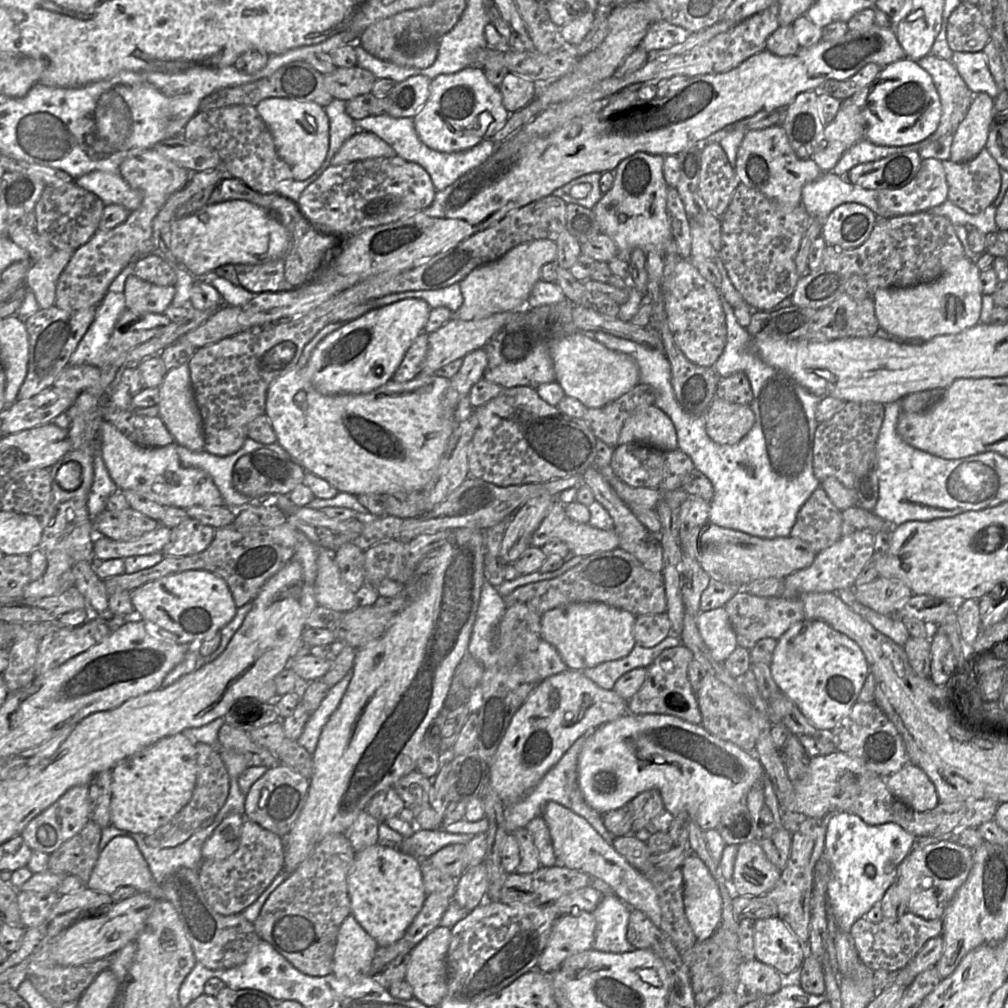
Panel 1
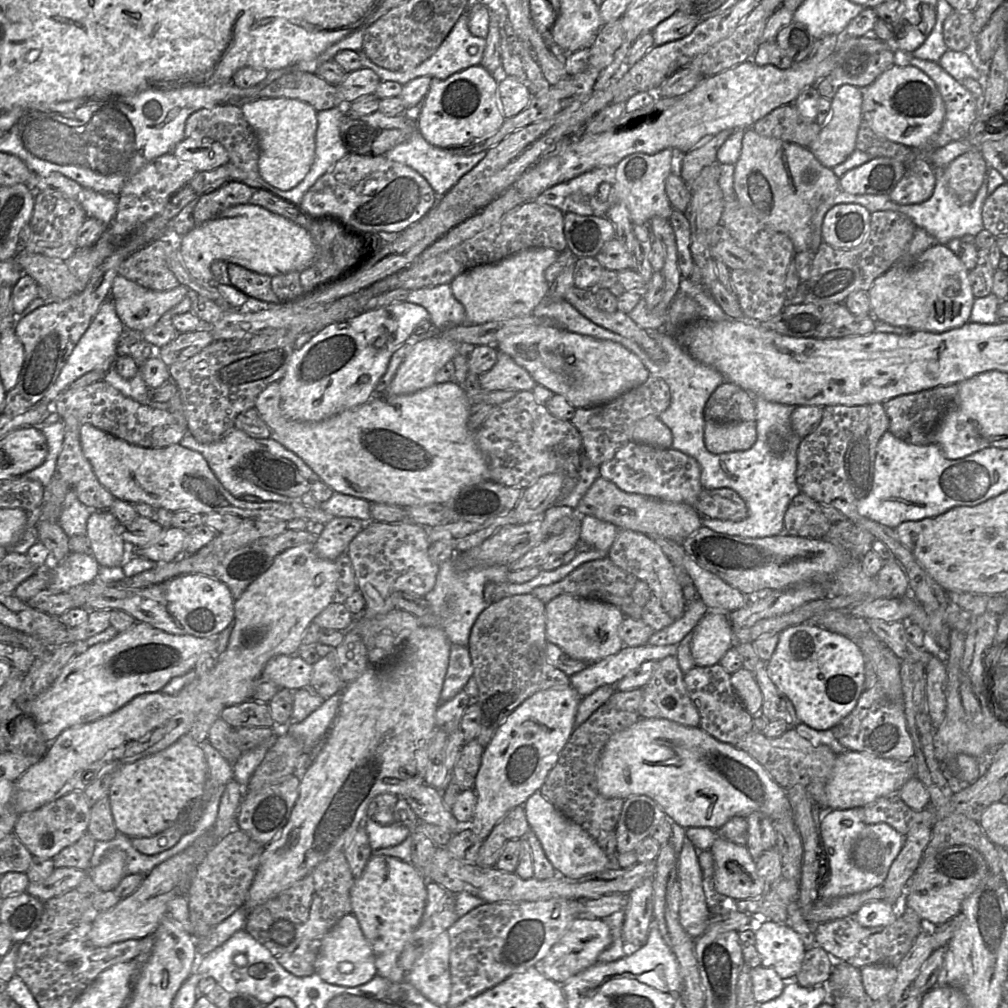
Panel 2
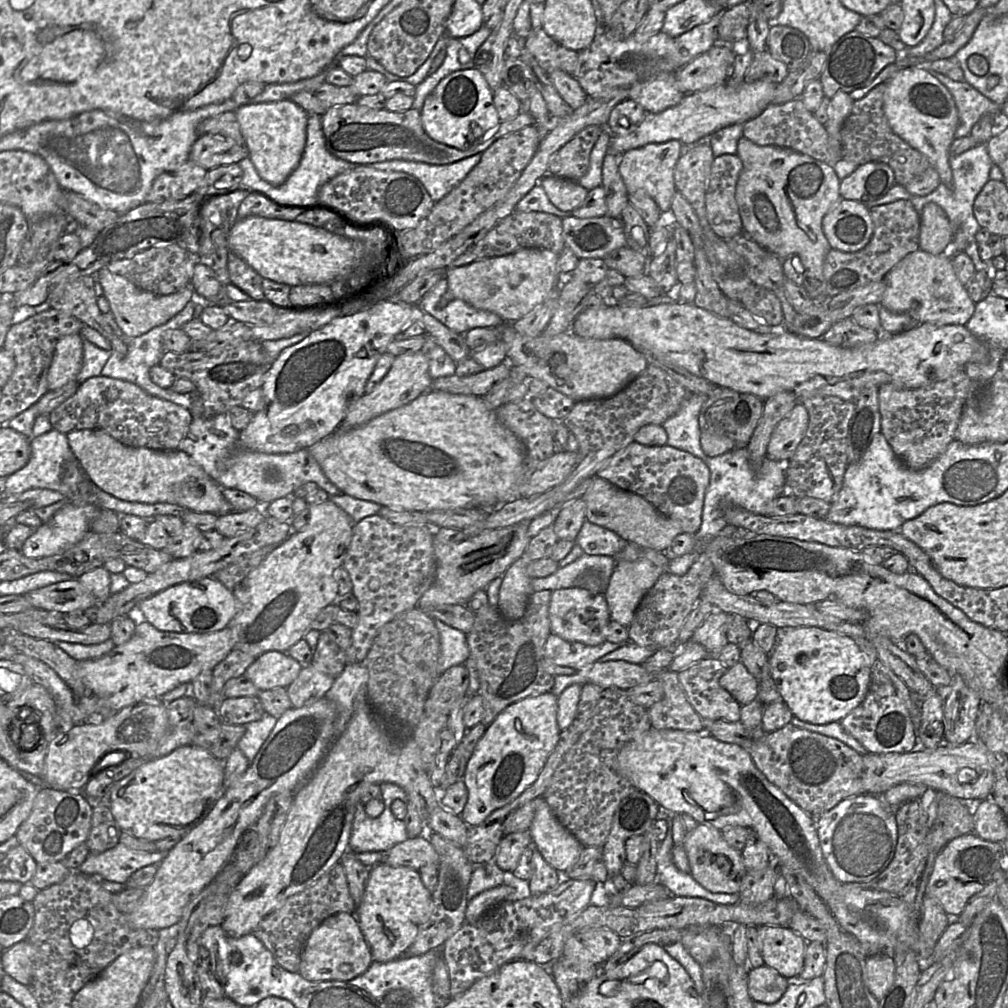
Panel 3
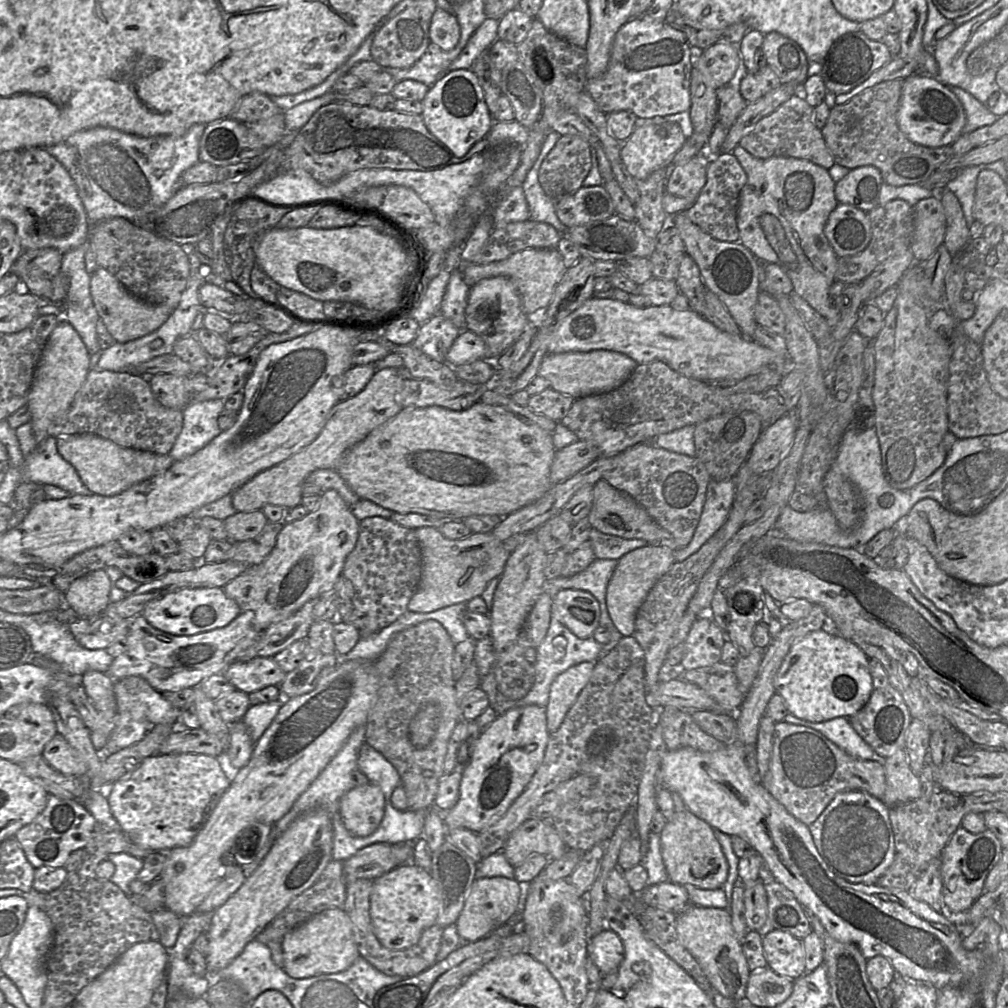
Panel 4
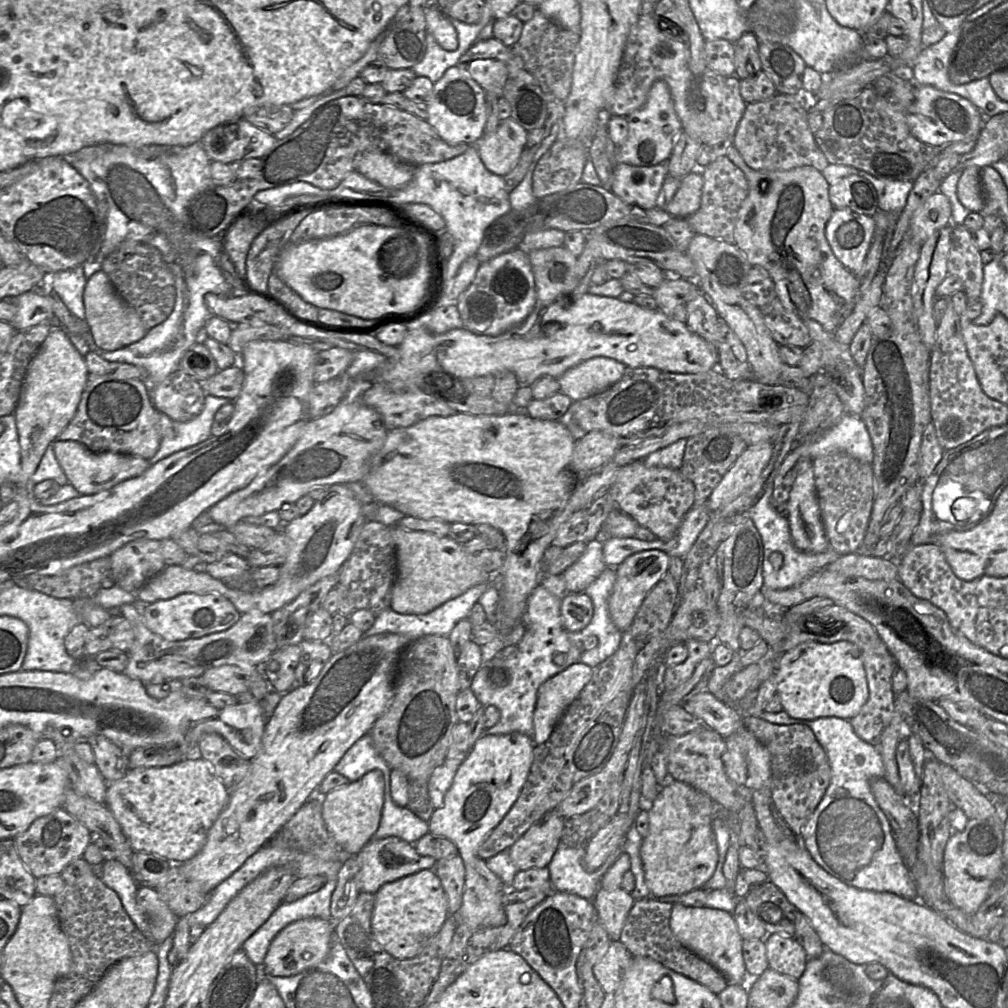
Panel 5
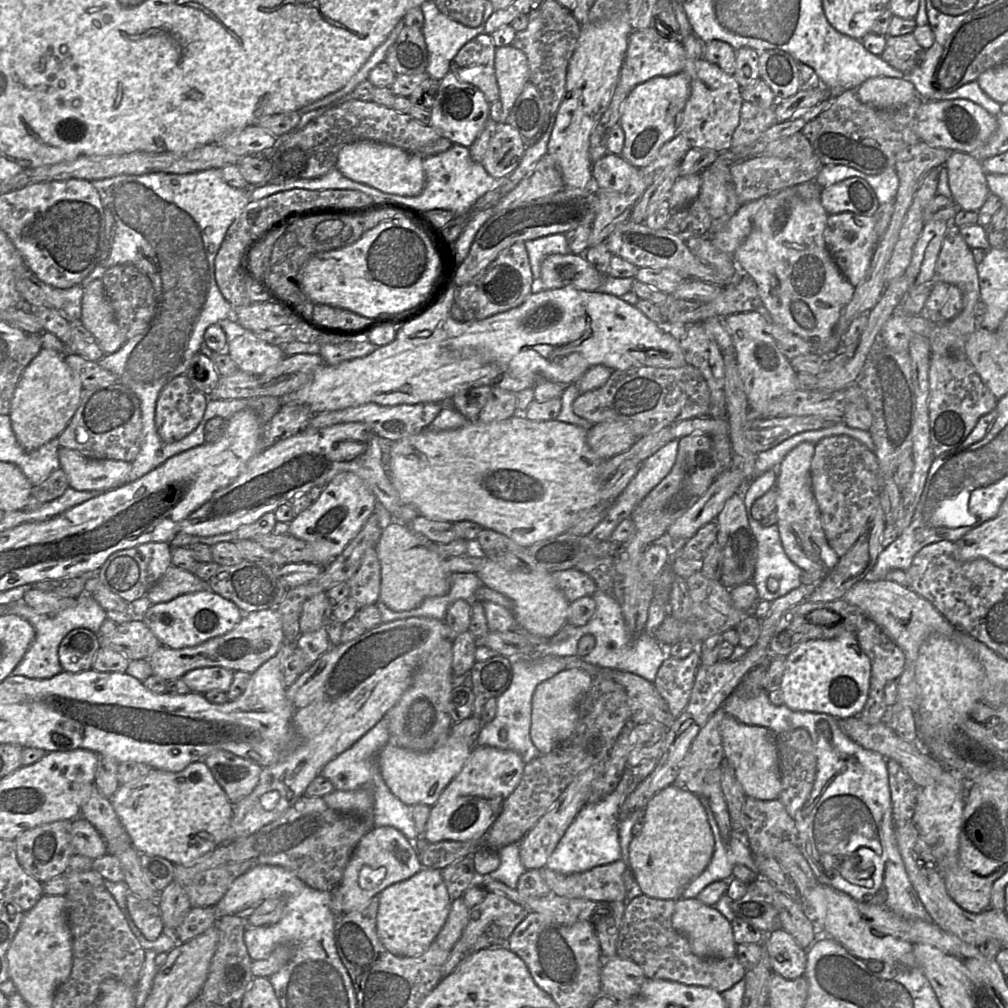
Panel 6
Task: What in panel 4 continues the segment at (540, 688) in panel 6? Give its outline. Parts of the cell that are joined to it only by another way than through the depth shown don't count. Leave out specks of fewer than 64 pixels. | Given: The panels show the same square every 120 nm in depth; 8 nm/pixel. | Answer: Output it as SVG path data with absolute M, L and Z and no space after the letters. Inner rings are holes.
M593 662L574 665L559 674L552 682L549 700L545 706L549 733L554 733L560 727L565 715L587 684L594 665Z

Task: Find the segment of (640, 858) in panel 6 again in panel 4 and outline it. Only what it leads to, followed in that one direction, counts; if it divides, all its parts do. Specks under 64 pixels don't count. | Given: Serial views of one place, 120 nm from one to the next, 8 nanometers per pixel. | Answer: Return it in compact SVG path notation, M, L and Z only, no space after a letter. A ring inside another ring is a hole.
M689 810L675 812L673 817L666 821L659 834L661 842L661 855L668 880L684 886L691 884L700 889L720 889L728 877L729 866L721 846L714 835L714 829L705 821L693 815Z

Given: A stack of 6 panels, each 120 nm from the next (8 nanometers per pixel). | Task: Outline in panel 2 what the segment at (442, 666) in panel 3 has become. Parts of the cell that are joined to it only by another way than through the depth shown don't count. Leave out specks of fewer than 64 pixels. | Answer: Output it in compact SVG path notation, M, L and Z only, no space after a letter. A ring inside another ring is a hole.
M451 644L449 665L444 678L439 705L449 701L463 690L473 673L468 648L458 644Z

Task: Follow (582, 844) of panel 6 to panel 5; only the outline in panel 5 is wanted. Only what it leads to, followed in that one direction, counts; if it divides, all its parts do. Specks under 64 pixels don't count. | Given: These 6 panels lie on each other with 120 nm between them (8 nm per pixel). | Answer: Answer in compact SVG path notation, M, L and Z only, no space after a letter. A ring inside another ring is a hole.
M560 842L551 862L547 866L550 872L550 882L553 891L576 894L582 898L592 900L600 887L604 873L615 862L615 852L595 871L588 871L584 865L585 846L571 847Z

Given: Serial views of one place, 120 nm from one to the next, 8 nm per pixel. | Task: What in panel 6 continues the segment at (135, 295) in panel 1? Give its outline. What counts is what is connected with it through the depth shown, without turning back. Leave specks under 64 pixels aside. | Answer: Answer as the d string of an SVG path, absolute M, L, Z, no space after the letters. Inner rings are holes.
M102 278L92 281L84 288L81 315L82 324L94 336L105 354L117 351L127 342L128 339L117 324Z

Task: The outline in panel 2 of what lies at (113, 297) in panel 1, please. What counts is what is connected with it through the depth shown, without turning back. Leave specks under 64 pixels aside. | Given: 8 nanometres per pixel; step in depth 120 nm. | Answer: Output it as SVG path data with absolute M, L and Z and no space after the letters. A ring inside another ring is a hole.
M106 299L69 355L55 383L41 401L53 406L56 397L78 378L94 370L107 372L115 364L118 357L117 344L125 329L117 315L114 302L111 299Z

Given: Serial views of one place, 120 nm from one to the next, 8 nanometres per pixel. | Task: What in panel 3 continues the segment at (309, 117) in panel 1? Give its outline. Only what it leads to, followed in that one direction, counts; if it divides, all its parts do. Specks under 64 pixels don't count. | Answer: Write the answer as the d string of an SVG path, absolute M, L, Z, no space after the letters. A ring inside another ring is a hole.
M291 99L251 103L237 108L236 116L245 139L249 158L259 176L279 186L298 167L307 136L308 113Z

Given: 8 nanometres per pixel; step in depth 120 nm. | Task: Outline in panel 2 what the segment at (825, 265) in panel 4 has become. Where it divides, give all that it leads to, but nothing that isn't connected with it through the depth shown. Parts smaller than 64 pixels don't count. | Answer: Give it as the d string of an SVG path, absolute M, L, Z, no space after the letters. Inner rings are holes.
M747 129L735 164L734 191L739 203L771 229L786 234L796 253L812 250L812 219L817 208L840 190L840 178L823 166L810 148L759 135Z

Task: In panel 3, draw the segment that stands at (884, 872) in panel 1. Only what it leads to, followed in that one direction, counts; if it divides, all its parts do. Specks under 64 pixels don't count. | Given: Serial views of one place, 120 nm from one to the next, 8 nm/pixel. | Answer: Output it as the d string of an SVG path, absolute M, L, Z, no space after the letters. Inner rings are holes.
M860 794L841 800L815 819L823 856L840 882L867 882L878 876L891 862L898 840L893 808L881 796Z

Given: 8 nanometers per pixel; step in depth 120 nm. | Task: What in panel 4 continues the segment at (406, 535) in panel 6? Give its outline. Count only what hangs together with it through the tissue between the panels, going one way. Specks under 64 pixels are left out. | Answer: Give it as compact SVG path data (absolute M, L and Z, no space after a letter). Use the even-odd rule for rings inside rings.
M435 527L413 530L421 550L422 573L418 588L407 605L411 612L429 613L480 596L489 581L501 576L511 554L491 532L450 540Z

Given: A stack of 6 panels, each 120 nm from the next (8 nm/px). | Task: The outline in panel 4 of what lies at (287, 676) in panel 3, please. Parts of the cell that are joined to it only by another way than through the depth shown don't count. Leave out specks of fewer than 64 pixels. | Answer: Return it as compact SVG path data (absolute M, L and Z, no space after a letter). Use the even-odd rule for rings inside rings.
M256 657L247 661L235 661L223 674L236 690L250 694L267 686L279 686L286 673L273 657Z

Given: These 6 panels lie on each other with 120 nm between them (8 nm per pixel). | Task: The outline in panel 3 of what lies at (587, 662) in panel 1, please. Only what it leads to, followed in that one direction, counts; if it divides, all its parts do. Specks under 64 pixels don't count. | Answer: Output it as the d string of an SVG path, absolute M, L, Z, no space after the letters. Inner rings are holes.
M571 587L552 592L549 620L551 633L569 642L596 646L606 641L606 628L611 621L611 617L603 594L594 594L583 588Z

